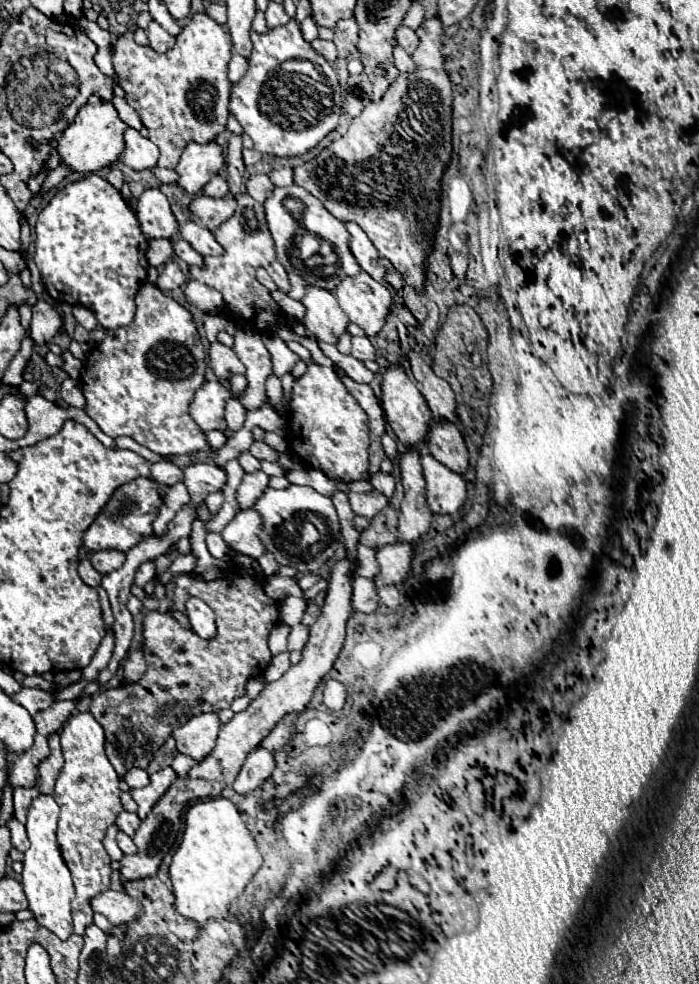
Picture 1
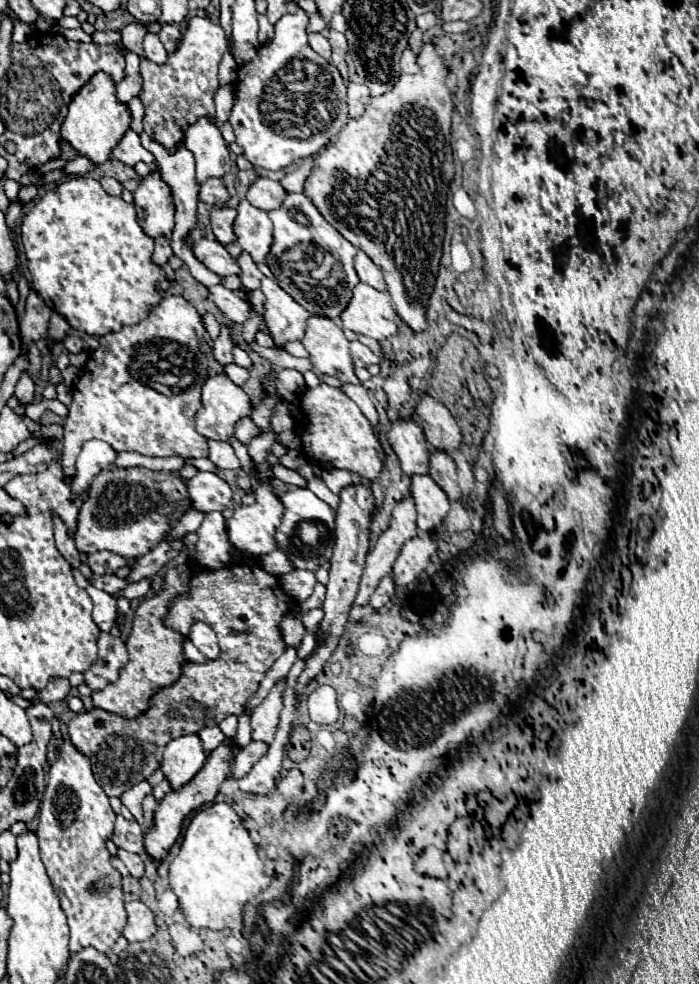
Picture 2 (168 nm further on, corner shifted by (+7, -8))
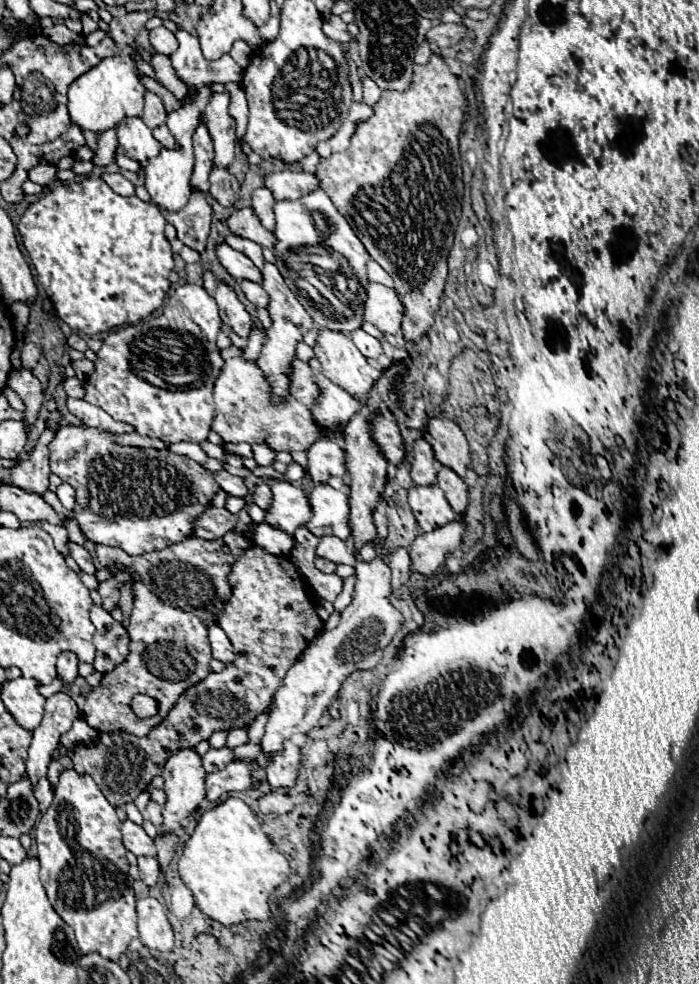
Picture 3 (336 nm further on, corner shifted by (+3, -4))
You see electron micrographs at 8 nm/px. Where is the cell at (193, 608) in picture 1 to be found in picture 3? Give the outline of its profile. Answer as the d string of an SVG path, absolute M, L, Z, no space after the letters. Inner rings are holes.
M219 625L209 627L209 641L211 641L211 649L213 649L215 659L219 659L221 663L231 663L235 659L231 641L229 641L229 637L225 635L225 631Z

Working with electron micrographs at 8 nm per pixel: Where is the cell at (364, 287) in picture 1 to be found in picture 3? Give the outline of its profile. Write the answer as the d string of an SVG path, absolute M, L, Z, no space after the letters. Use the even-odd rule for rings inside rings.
M369 283L365 301L365 321L373 323L383 333L399 333L403 319L403 303L399 301L395 289L381 283Z

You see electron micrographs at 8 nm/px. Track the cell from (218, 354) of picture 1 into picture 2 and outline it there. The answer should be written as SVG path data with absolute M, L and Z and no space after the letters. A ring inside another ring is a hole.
M221 327L221 335L215 339L215 345L213 345L213 357L215 357L215 361L221 367L233 363L233 353L231 353L233 347L235 347L235 343L231 339L229 329L227 327Z

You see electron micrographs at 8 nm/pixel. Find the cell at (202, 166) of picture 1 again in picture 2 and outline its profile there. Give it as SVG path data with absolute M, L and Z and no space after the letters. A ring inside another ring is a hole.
M201 119L201 123L193 123L193 127L185 131L183 145L195 157L199 185L207 177L223 177L229 171L229 149L225 139L221 137L219 127L213 121Z

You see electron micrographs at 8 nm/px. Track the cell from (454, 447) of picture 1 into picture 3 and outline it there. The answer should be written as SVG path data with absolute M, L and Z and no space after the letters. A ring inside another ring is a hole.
M441 467L437 473L437 485L443 489L451 509L459 515L465 513L465 509L467 509L467 485L465 485L465 481L457 473L449 471L447 467Z

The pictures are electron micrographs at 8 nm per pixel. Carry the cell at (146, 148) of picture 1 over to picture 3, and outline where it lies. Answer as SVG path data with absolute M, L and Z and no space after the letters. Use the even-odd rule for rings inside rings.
M125 117L117 125L119 145L117 153L145 165L151 157L159 155L161 143L153 137L151 129L139 117Z

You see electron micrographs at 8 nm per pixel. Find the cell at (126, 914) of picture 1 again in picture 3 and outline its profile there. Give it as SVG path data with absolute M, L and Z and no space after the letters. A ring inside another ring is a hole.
M155 897L137 901L137 917L139 939L143 941L143 945L157 951L173 949L173 929L167 921L163 905Z

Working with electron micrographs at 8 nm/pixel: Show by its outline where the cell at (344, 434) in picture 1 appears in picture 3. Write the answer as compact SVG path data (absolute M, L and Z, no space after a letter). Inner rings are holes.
M375 415L371 427L373 427L373 439L377 439L377 445L381 447L385 459L389 463L399 465L405 459L405 443L397 423L385 419L383 415Z

